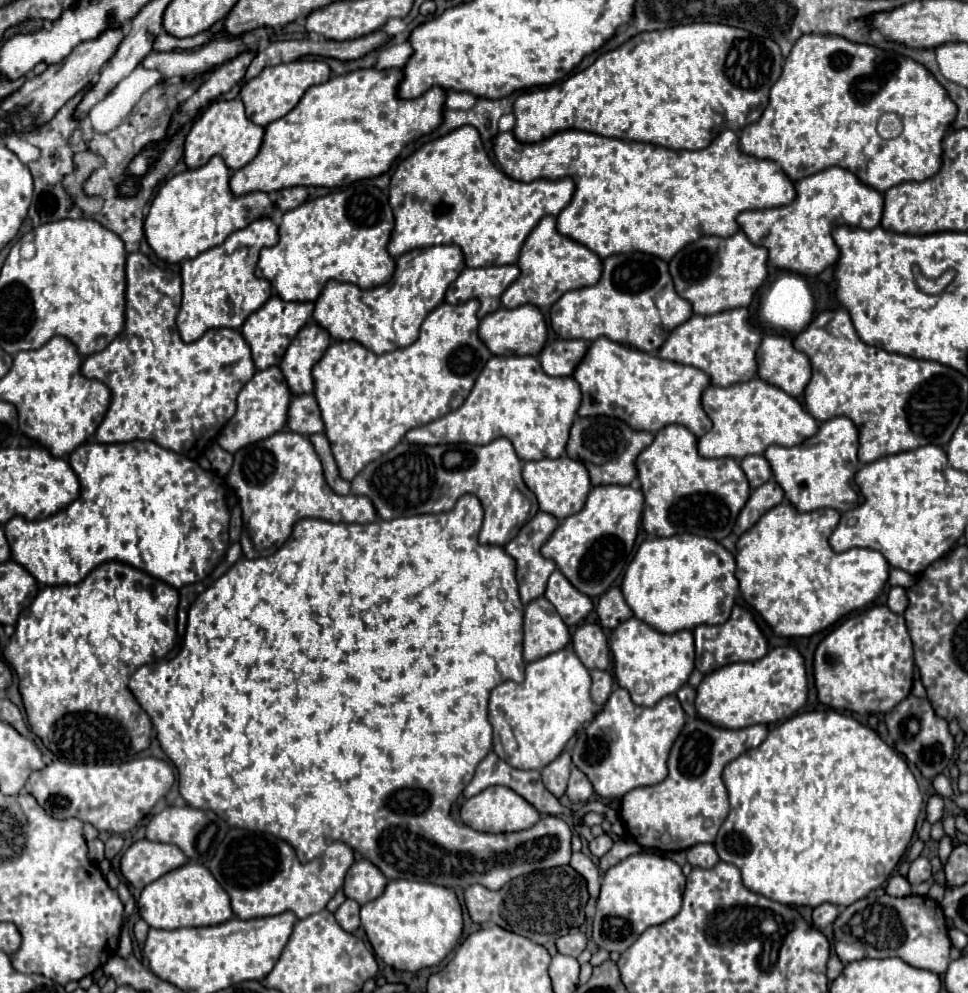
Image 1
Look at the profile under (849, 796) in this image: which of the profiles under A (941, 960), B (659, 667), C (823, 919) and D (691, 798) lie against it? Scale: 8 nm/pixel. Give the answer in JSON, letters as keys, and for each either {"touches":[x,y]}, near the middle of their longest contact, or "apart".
{"A":{"touches":[857,900]},"B":"apart","C":{"touches":[829,903]},"D":{"touches":[725,784]}}

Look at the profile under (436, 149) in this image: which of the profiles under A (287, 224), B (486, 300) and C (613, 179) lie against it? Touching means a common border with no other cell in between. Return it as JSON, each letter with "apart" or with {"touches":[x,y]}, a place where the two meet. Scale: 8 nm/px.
{"A":{"touches":[393,226]},"B":{"touches":[490,265]},"C":{"touches":[537,179]}}

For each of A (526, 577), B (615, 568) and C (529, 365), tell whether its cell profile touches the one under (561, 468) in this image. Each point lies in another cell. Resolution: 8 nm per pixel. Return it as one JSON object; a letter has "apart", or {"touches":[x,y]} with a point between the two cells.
{"A":{"touches":[550,514]},"B":{"touches":[580,509]},"C":{"touches":[543,458]}}

